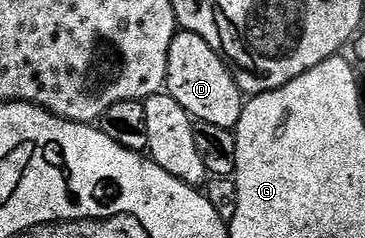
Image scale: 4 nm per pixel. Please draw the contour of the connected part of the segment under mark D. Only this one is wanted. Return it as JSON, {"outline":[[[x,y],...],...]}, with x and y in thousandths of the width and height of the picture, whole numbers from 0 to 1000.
{"outline":[[[490,122],[477,147],[471,202],[460,202],[460,303],[449,378],[534,513],[592,521],[600,538],[638,546],[663,483],[668,399],[647,353],[641,298],[586,214],[581,185],[537,151],[537,134]]]}

